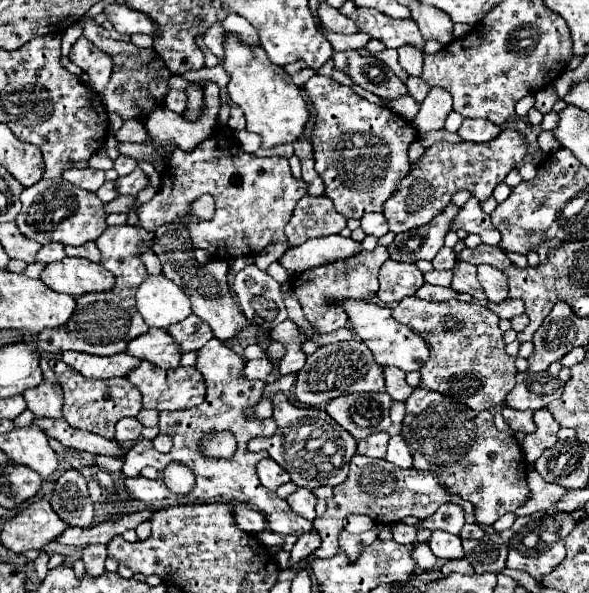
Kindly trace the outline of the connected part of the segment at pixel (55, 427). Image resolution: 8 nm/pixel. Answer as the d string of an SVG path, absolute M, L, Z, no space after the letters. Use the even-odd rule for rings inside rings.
M35 419L35 425L41 427L47 435L55 437L65 447L73 447L73 449L79 449L79 451L89 451L89 453L95 453L95 455L113 455L113 457L123 457L125 455L117 441L109 441L109 439L103 439L99 435L93 435L93 433L71 429L69 423L65 423L63 419L57 419L57 421L53 421L53 419Z

